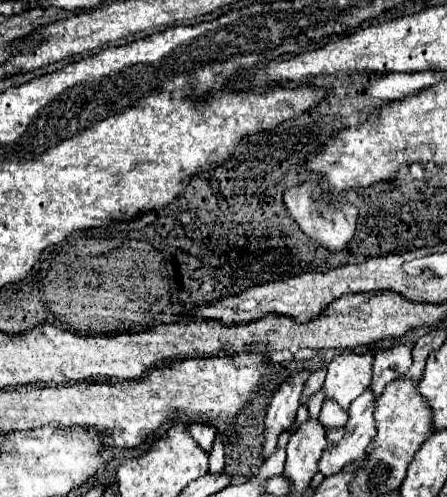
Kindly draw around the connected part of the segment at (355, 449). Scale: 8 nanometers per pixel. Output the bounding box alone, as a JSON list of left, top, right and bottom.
[319,389,377,477]

